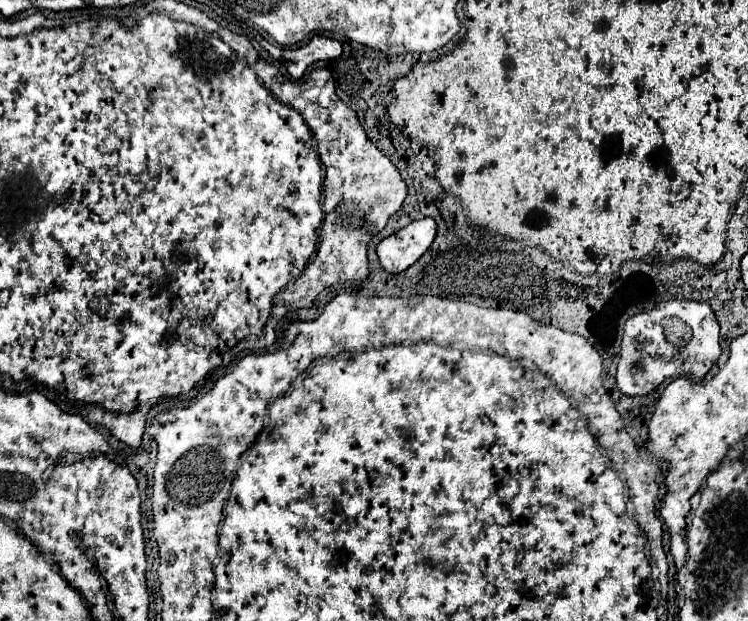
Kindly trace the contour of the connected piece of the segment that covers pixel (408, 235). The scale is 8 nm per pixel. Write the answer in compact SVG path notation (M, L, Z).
M422 218L410 222L400 232L384 238L376 246L380 266L390 274L400 274L412 266L434 242L436 222L432 218Z

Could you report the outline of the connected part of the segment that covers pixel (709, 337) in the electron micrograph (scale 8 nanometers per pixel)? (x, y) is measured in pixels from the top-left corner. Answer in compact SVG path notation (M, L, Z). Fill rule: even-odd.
M666 300L656 308L636 314L626 322L616 386L626 396L646 396L664 380L674 376L704 378L720 356L718 322L706 302ZM666 324L666 338L664 338Z

